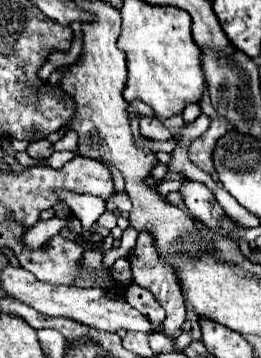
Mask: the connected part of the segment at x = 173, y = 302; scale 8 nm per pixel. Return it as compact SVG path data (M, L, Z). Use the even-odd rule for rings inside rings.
M146 231L138 235L136 247L128 255L128 263L132 265L134 283L150 289L156 295L156 301L166 309L166 319L164 319L166 333L172 335L172 337L178 337L182 333L182 323L184 323L184 317L186 317L186 307L184 307L184 297L182 297L182 291L180 291L180 283L176 283L176 273L172 271L172 267L168 267L168 263L164 263L160 259L160 255L156 255L156 247L152 247L152 237Z

